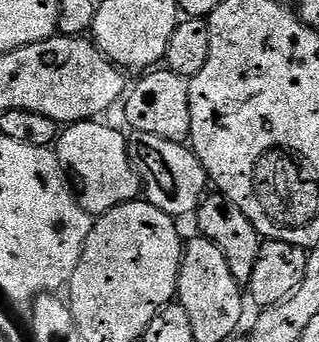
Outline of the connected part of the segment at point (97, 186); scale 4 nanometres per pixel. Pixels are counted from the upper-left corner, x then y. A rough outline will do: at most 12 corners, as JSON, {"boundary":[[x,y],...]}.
{"boundary":[[64,127],[57,155],[92,216],[140,199],[127,136]]}

